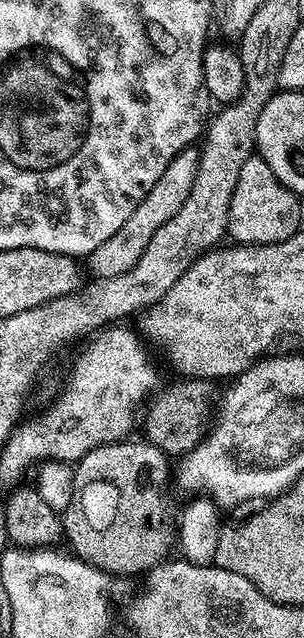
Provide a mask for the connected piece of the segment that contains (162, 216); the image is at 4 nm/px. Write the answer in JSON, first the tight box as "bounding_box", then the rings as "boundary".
{"bounding_box":[86,147,200,278],"boundary":[[[196,147],[182,150],[172,160],[170,167],[166,167],[166,171],[162,171],[158,183],[154,183],[154,187],[150,187],[146,199],[142,199],[134,207],[134,215],[130,215],[130,219],[126,219],[126,223],[122,223],[121,229],[114,231],[114,235],[110,235],[110,239],[106,239],[106,243],[102,243],[102,247],[98,247],[94,252],[88,254],[86,264],[88,264],[89,271],[92,272],[93,278],[122,275],[122,271],[130,271],[134,267],[134,263],[138,263],[138,259],[142,259],[142,251],[146,251],[146,243],[150,243],[150,239],[154,239],[154,231],[158,231],[158,227],[162,227],[162,223],[166,223],[166,219],[170,219],[170,215],[178,215],[178,207],[182,207],[182,203],[186,203],[186,195],[190,195],[190,187],[194,187],[194,175],[198,171],[199,162],[200,151]]]}

